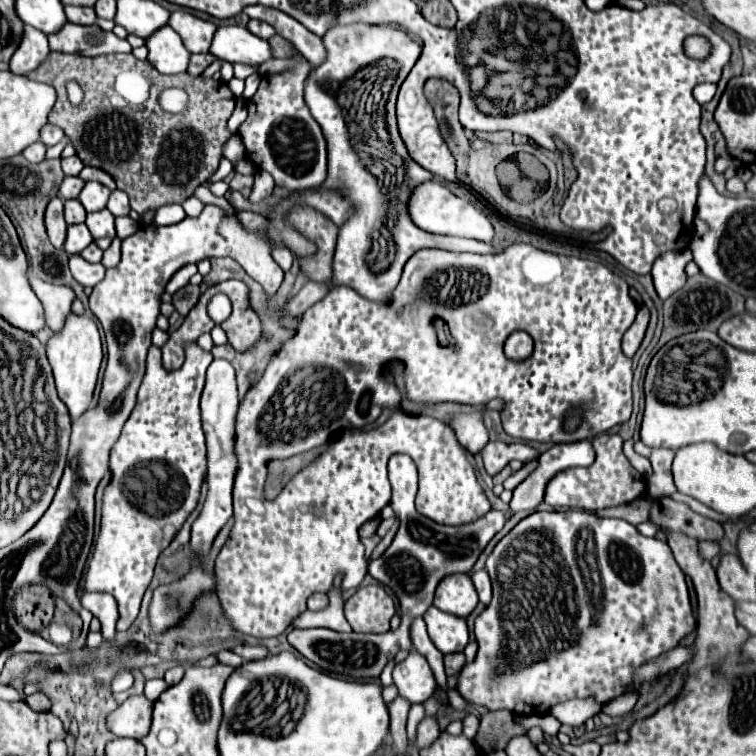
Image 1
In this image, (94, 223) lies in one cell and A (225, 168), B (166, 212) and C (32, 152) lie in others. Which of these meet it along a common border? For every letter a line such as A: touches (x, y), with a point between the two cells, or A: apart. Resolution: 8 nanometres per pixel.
A: apart
B: apart
C: apart

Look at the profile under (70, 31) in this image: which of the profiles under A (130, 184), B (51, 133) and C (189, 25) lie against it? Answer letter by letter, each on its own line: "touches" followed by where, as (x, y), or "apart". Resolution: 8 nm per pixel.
A: touches (89, 56)
B: apart
C: apart

